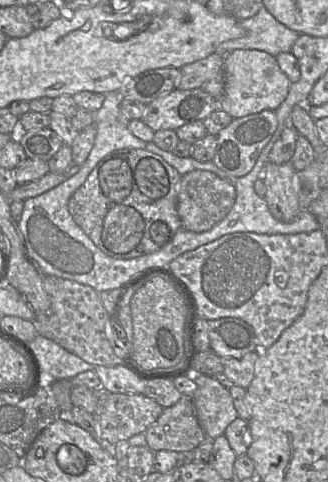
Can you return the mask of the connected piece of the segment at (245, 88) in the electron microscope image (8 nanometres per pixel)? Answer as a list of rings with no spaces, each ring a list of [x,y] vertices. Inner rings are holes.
[[[236,49],[224,57],[224,93],[219,108],[233,119],[263,110],[276,110],[288,95],[291,81],[280,69],[276,58],[261,50]]]

